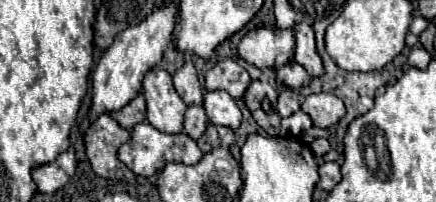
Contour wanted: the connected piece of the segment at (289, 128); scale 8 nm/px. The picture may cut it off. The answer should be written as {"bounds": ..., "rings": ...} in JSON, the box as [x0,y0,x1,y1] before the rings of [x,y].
{"bounds":[279,111,311,137],"rings":[[[297,111],[297,113],[281,119],[279,135],[281,137],[299,137],[299,133],[309,127],[311,127],[311,119],[303,111]]]}

